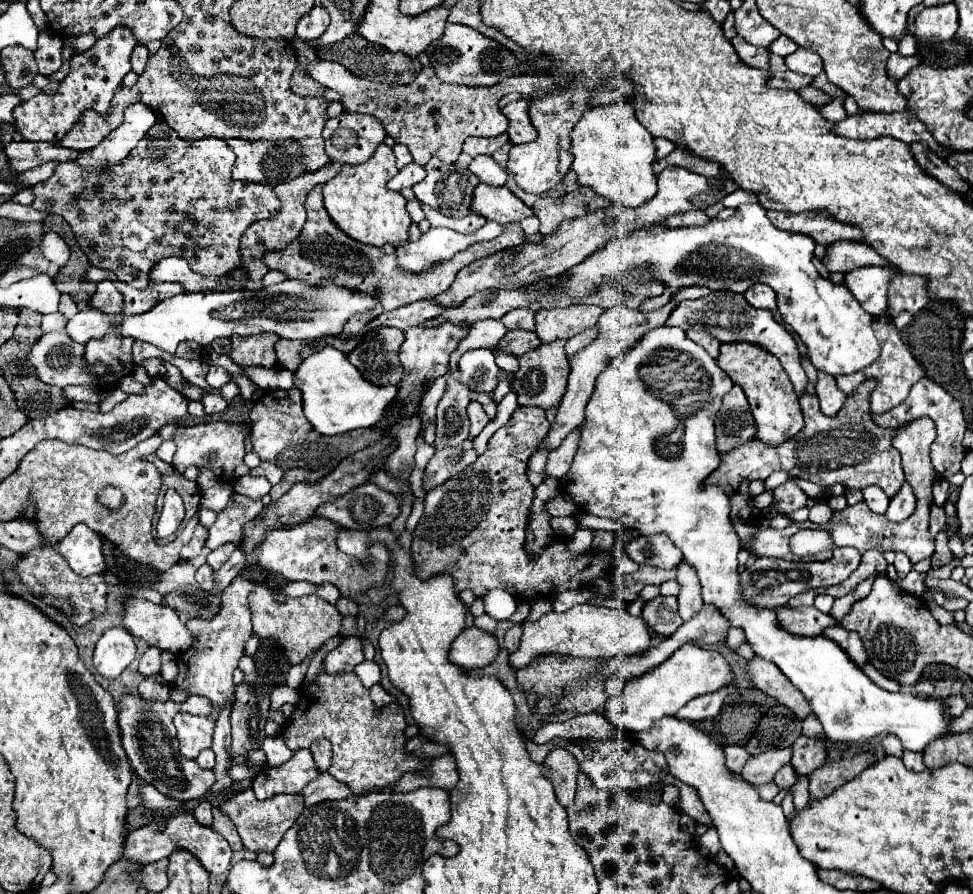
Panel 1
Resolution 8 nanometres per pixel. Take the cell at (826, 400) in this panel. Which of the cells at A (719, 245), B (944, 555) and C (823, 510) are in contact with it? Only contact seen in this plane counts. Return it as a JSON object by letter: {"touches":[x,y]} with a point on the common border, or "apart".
{"A":{"touches":[827,373]},"B":"apart","C":"apart"}

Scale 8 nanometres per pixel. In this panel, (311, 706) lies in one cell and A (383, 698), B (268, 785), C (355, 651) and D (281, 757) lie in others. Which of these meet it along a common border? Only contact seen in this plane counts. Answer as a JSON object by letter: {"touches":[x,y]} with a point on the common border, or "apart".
{"A":{"touches":[374,703]},"B":{"touches":[312,757]},"C":{"touches":[335,674]},"D":{"touches":[284,743]}}

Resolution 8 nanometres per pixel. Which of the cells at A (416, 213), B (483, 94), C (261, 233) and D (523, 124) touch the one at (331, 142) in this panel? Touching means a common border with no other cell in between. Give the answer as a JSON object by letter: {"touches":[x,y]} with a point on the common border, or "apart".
{"A":"apart","B":{"touches":[372,116]},"C":{"touches":[338,161]},"D":"apart"}

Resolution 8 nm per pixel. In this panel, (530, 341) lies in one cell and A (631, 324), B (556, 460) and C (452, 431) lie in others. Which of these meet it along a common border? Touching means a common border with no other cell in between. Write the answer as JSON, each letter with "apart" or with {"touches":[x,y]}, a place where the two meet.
{"A":"apart","B":"apart","C":"apart"}

